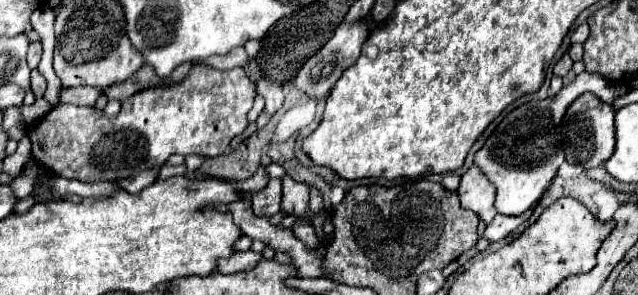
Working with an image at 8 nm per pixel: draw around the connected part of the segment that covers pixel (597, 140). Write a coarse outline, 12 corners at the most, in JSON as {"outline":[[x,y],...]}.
{"outline":[[591,92],[563,116],[569,164],[595,168],[613,154],[615,110]]}

